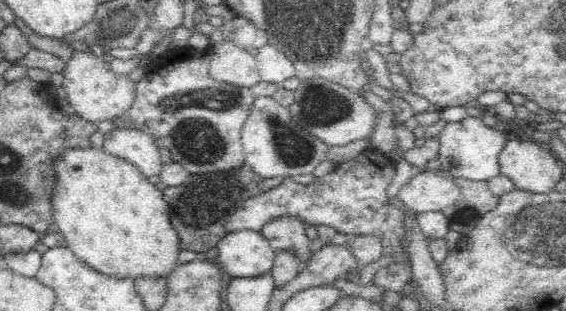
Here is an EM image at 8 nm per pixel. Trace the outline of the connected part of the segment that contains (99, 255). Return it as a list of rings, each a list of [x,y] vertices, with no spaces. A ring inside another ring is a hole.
[[[93,146],[82,147],[82,149],[66,149],[58,153],[58,161],[54,163],[55,180],[51,193],[51,204],[53,205],[53,218],[57,225],[58,233],[65,239],[65,245],[74,254],[74,257],[90,266],[90,268],[112,278],[130,278],[135,281],[138,278],[166,278],[174,271],[178,264],[178,254],[181,246],[179,245],[179,235],[170,223],[167,203],[163,198],[163,190],[156,188],[148,178],[142,175],[134,165],[126,161],[109,155],[103,149],[96,149]]]

